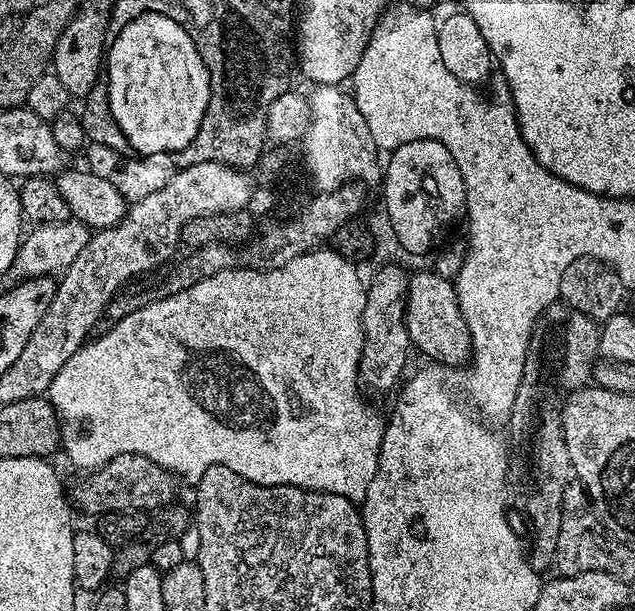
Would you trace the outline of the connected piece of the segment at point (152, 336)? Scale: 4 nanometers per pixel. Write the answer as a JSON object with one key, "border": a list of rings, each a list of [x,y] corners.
{"border":[[[334,249],[329,250],[329,255],[320,254],[324,253],[311,251],[298,257],[294,263],[273,271],[233,269],[214,273],[214,277],[206,277],[206,281],[181,286],[181,291],[122,316],[105,335],[97,334],[91,341],[85,342],[78,353],[74,353],[74,357],[58,369],[46,392],[48,402],[62,420],[62,451],[68,454],[69,461],[80,473],[91,473],[122,453],[138,453],[142,457],[150,457],[150,461],[162,465],[173,476],[189,479],[192,485],[199,484],[202,473],[206,473],[210,465],[226,465],[226,469],[234,469],[234,473],[258,485],[309,487],[311,491],[325,491],[353,501],[363,501],[366,489],[370,489],[370,481],[374,481],[386,426],[385,416],[375,415],[360,400],[366,283],[360,280],[355,262],[345,261]]]}

